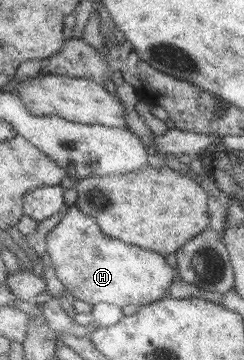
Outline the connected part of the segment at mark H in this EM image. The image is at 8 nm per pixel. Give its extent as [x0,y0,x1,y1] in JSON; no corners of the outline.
[45,204,177,308]

